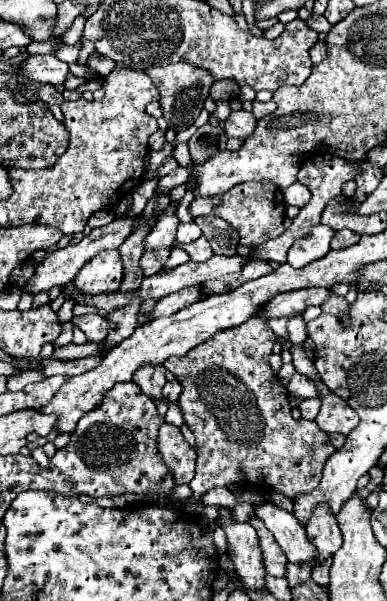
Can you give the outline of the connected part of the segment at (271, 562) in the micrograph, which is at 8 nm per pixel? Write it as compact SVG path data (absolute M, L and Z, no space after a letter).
M254 520L252 524L258 532L258 538L260 538L260 544L262 544L262 550L264 550L264 564L266 564L268 574L276 576L276 578L284 576L288 560L284 560L284 554L280 552L280 546L276 544L276 540L272 540L272 534L264 528L264 524L260 520Z

